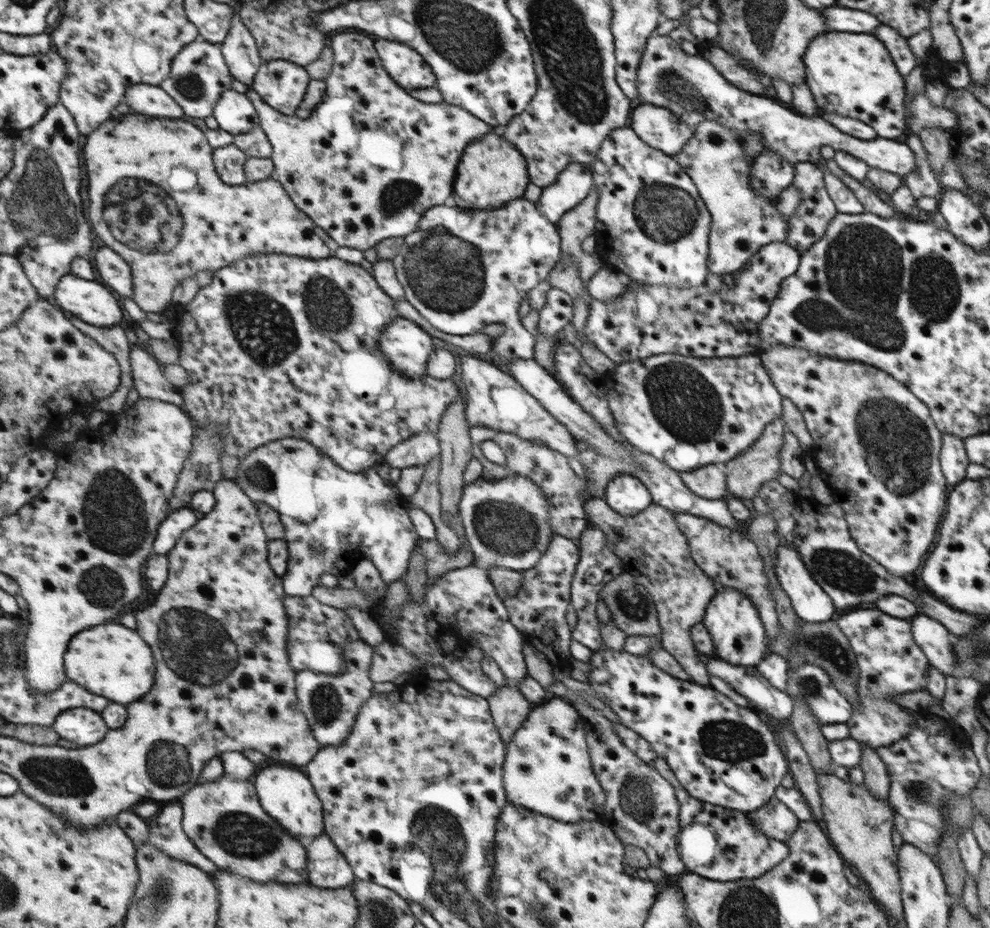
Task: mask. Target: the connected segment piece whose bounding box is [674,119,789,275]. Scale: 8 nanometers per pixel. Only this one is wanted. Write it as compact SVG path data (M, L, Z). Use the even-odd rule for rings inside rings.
M704 119L680 155L674 156L677 164L692 177L712 216L709 272L717 275L741 270L762 247L771 242L785 242L789 234L789 219L778 211L776 199L760 195L753 187L754 161L745 156L745 137L721 121Z

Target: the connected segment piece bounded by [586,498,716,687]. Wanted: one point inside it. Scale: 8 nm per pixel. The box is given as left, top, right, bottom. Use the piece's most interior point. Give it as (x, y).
(653, 549)

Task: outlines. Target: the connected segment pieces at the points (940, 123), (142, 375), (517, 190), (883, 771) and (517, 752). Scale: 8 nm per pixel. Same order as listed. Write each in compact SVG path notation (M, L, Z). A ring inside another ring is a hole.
M925 92L916 94L914 99L910 101L910 112L912 112L912 119L910 119L910 128L912 133L918 134L924 128L942 128L942 130L955 127L958 124L958 116L952 108L946 106L936 106Z
M135 346L132 351L132 364L134 364L135 386L143 398L170 401L178 406L185 406L183 392L166 376L162 363L155 354L150 354Z
M495 129L480 140L470 144L466 160L462 160L462 172L458 175L458 192L454 192L452 206L466 210L482 211L505 207L514 198L523 198L528 190L529 165L524 154L501 136Z
M860 742L862 749L862 760L859 764L864 774L863 785L866 786L878 798L878 800L886 800L890 792L890 778L886 764L882 762L882 758L878 756L876 749L866 746L864 742Z
M549 696L544 703L535 706L525 722L513 734L507 746L504 780L508 802L562 822L602 821L606 795L592 770L580 716L578 716L576 708L572 708L568 702L564 702L564 697Z

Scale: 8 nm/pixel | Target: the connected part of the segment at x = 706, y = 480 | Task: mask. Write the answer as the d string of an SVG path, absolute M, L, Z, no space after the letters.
M706 464L681 476L690 491L700 498L720 500L728 496L729 484L723 465Z

